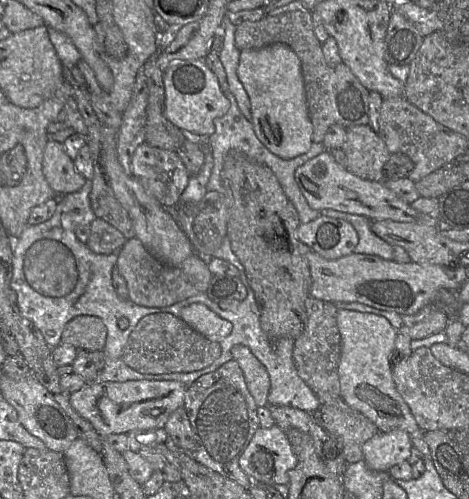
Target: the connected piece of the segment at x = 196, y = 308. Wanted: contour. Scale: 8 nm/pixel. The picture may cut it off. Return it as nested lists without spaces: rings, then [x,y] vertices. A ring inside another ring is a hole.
[[[194,303],[184,307],[179,318],[209,340],[218,343],[233,330],[230,321],[221,318],[217,313],[201,303]]]

